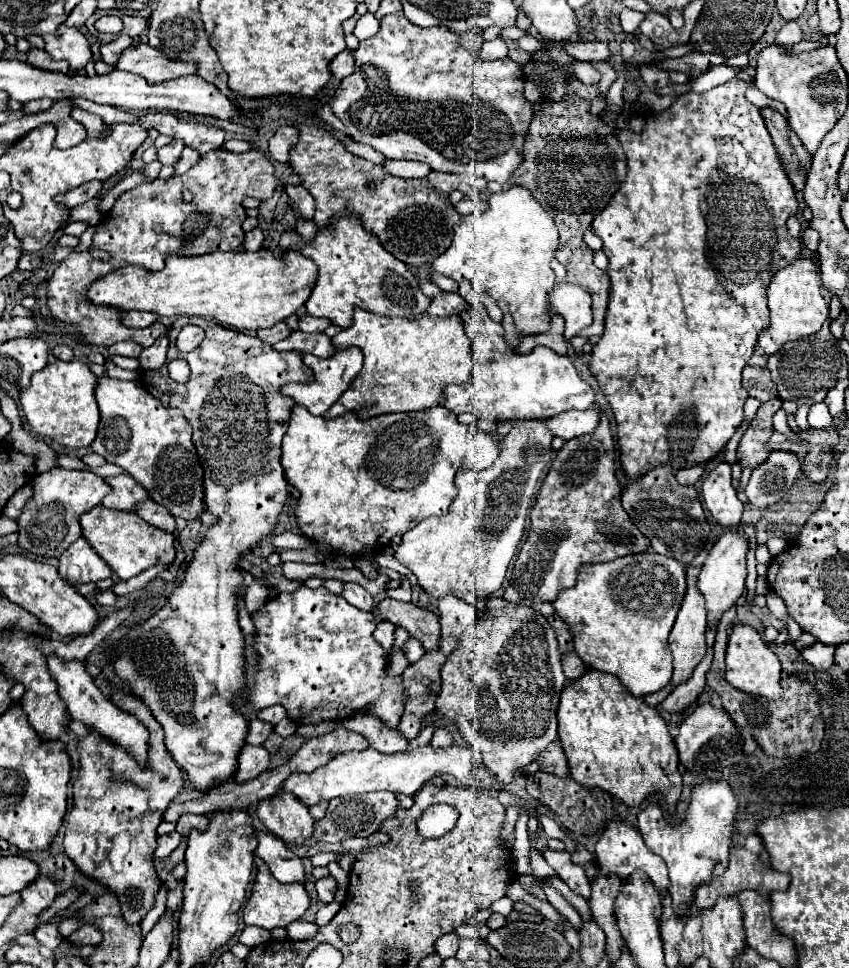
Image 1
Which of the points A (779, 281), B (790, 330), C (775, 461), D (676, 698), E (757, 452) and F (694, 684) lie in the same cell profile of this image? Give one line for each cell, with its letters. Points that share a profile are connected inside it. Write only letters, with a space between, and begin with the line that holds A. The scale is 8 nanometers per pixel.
A B
C
D F
E

